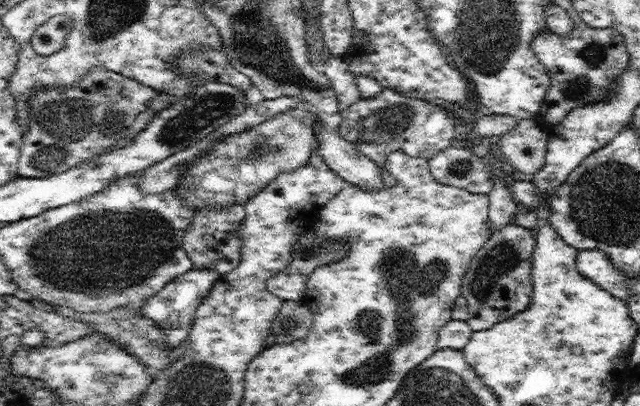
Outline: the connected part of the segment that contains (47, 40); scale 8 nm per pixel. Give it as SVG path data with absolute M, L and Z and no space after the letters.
M61 16L49 18L45 24L41 24L33 32L33 36L31 36L33 50L41 56L51 56L53 52L61 50L63 42L65 42L63 28L65 28L65 18L61 18Z

